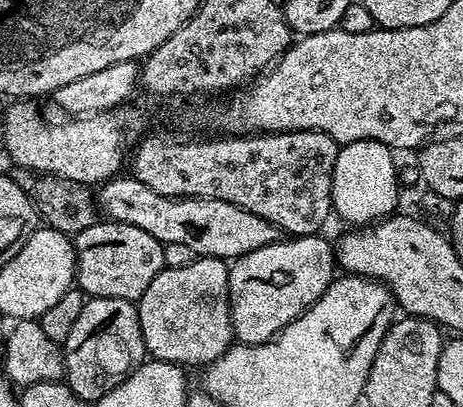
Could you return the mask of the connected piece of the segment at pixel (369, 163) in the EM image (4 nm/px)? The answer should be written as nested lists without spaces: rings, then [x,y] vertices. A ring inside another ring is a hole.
[[[357,140],[342,143],[337,152],[337,160],[333,164],[331,177],[331,209],[334,217],[344,218],[351,228],[372,225],[384,218],[390,218],[396,213],[395,205],[399,202],[399,174],[395,171],[395,158],[390,146],[377,140]]]

